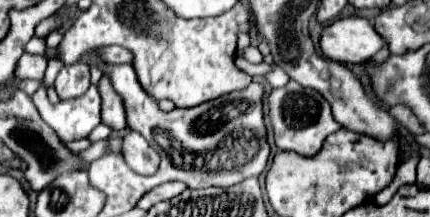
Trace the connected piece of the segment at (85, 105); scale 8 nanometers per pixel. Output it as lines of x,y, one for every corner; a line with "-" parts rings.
42,86
32,100
42,114
42,120
46,120
50,128
58,132
62,142
88,138
88,134
102,122
102,96
98,86
90,86
88,92
78,100
58,104
50,104
46,88

